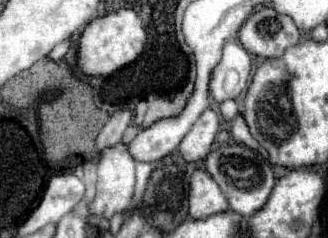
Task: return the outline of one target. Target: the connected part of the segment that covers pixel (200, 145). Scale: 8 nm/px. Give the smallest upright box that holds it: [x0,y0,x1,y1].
[179,108,219,162]

